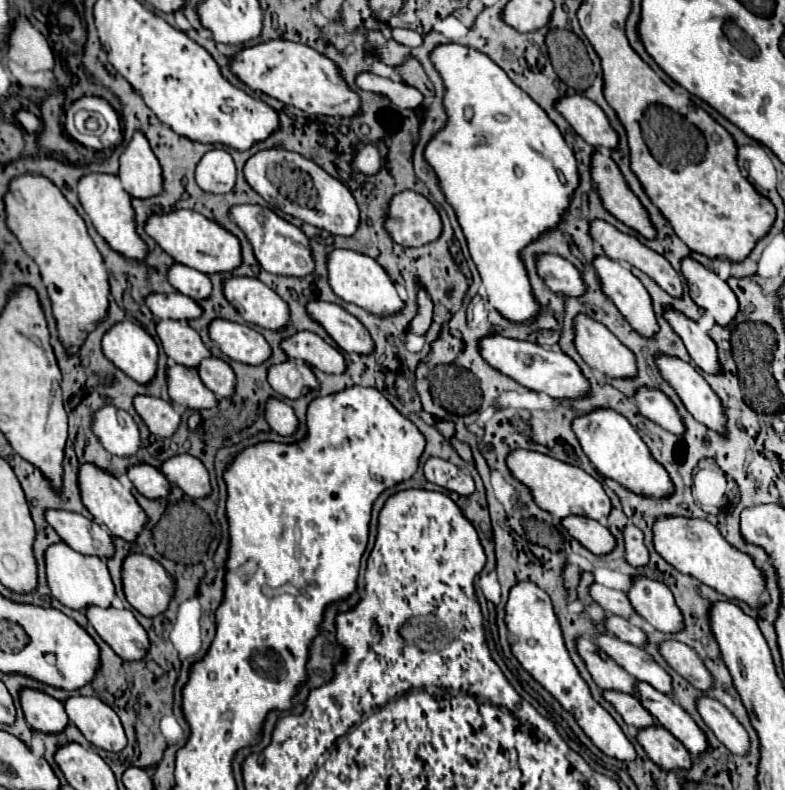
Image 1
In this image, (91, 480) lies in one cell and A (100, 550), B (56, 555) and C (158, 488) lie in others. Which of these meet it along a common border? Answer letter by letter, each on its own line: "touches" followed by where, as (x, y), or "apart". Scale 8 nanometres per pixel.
A: touches (101, 524)
B: apart
C: touches (128, 482)

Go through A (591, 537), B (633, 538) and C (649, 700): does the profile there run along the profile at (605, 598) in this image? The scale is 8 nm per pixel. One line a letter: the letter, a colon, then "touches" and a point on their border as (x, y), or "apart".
A: apart
B: apart
C: apart

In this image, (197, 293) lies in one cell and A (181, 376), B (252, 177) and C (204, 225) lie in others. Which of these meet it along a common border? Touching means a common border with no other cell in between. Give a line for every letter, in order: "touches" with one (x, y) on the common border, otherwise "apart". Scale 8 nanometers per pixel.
A: apart
B: apart
C: touches (192, 268)

